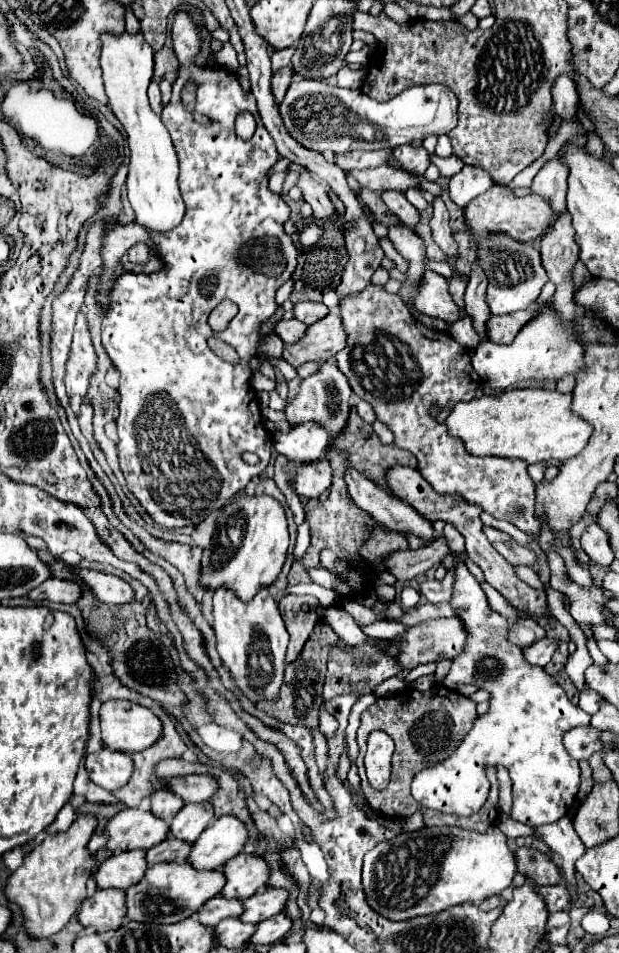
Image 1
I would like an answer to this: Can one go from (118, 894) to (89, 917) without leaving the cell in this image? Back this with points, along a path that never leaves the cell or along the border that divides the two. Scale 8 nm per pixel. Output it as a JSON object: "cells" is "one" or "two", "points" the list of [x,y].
{"cells":"one","points":[[99,908]]}

